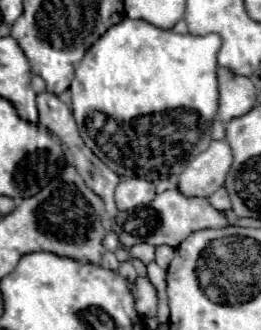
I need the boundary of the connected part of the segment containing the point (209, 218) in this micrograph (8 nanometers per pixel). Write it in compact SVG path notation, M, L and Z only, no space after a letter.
M177 189L159 193L149 205L141 205L129 211L119 211L115 221L111 221L111 231L119 235L119 243L123 247L133 247L137 243L149 243L149 245L171 245L177 247L185 237L189 237L193 231L199 229L219 229L225 227L227 219L221 211L213 209L207 199L201 197L185 197Z

